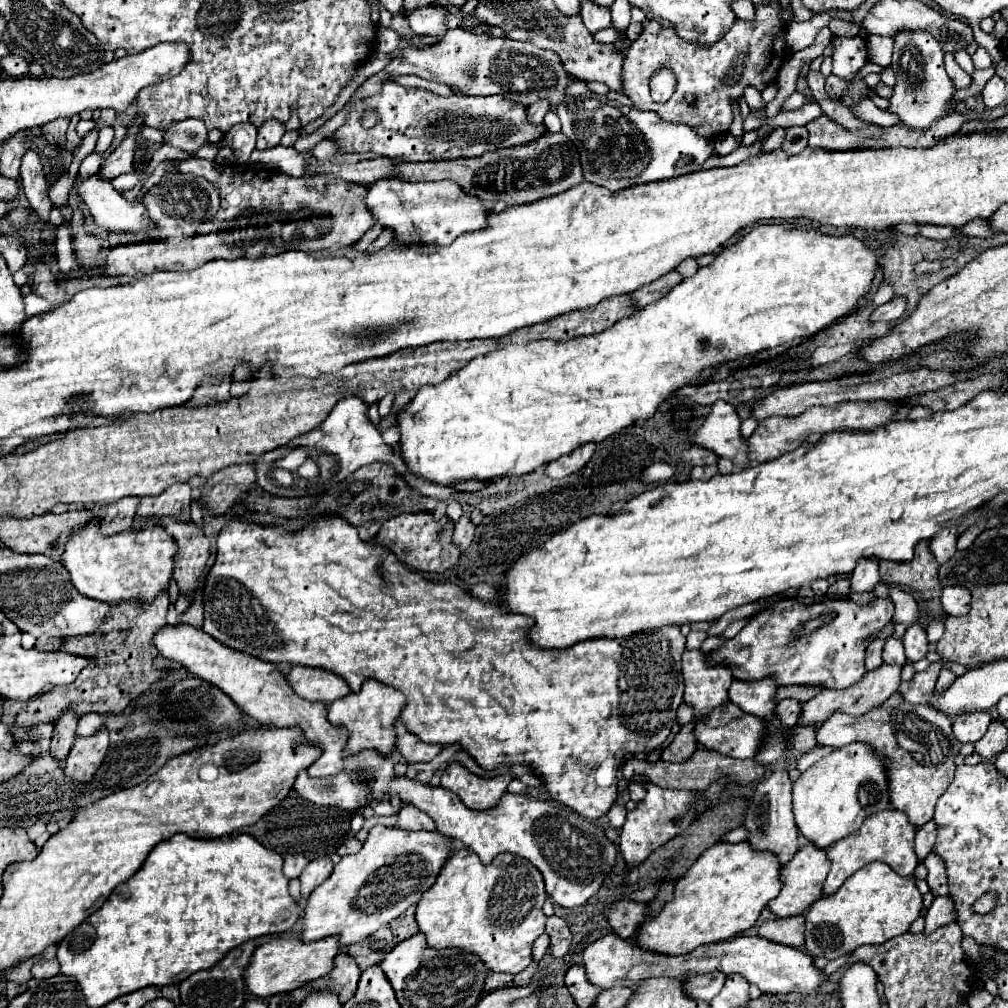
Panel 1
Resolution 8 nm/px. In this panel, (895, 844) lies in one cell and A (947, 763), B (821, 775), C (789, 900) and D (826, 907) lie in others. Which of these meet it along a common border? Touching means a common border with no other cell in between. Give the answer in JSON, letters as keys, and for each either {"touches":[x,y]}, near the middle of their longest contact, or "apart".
{"A":{"touches":[905,815]},"B":{"touches":[859,828]},"C":{"touches":[828,871]},"D":{"touches":[864,866]}}

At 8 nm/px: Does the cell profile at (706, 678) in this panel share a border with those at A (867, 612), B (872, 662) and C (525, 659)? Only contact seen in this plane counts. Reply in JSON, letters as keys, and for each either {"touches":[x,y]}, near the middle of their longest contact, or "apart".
{"A":{"touches":[720,664]},"B":"apart","C":{"touches":[682,675]}}

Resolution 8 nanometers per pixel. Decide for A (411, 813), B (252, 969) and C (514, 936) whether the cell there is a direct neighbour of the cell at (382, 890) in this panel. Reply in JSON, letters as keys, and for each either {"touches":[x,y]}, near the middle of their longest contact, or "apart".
{"A":{"touches":[415,830]},"B":{"touches":[323,938]},"C":{"touches":[436,878]}}

